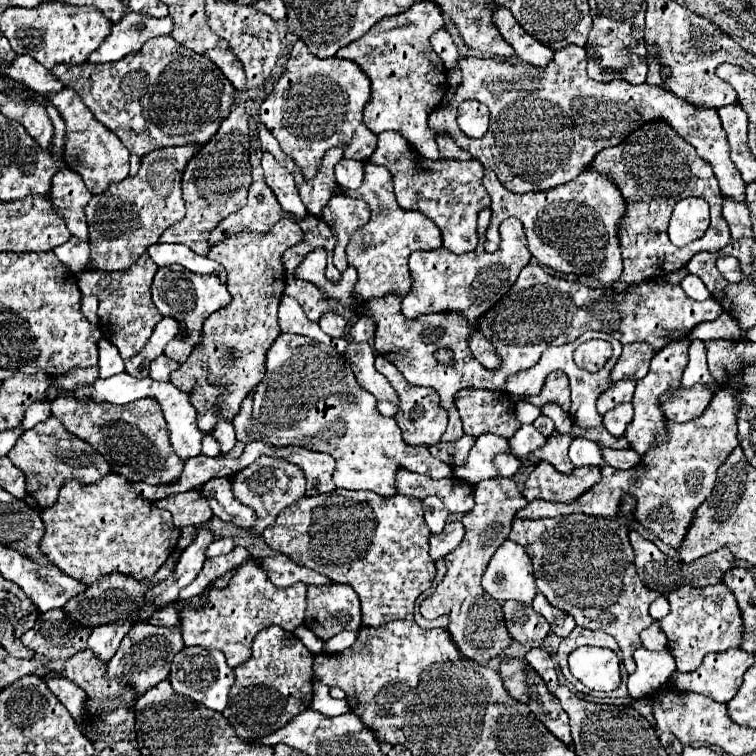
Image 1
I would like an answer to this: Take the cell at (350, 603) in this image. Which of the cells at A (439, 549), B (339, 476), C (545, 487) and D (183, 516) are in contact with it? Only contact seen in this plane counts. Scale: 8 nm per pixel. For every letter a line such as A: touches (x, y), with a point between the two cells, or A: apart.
A: apart
B: apart
C: apart
D: apart

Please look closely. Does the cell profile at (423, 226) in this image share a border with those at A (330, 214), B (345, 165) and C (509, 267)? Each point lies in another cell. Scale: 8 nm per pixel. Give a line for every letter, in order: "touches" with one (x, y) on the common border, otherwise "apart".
A: touches (357, 227)
B: touches (360, 184)
C: touches (409, 269)

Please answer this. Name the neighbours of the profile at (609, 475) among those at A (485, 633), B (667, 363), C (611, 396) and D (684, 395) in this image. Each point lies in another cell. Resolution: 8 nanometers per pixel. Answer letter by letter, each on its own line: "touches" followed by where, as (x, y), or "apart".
A: touches (521, 509)
B: touches (659, 439)
C: apart
D: touches (695, 417)

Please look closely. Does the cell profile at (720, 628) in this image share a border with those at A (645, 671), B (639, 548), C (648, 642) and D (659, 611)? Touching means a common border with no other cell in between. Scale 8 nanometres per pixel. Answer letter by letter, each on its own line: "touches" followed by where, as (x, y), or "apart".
A: touches (674, 659)
B: touches (693, 586)
C: touches (664, 633)
D: touches (669, 608)

